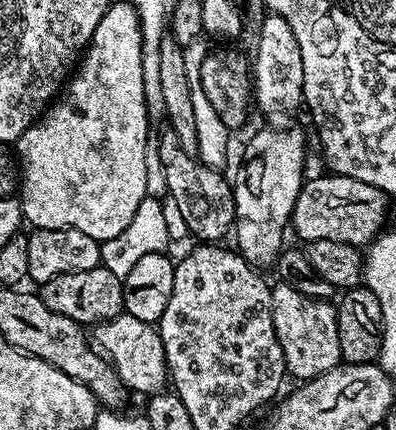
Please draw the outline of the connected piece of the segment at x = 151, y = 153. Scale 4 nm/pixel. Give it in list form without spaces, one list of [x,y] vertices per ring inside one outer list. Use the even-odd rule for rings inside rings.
[[[150,137],[146,140],[145,145],[145,189],[147,197],[136,207],[136,215],[132,215],[132,223],[116,235],[116,239],[108,239],[101,242],[102,246],[102,263],[101,268],[112,271],[112,275],[124,278],[128,271],[132,271],[132,266],[139,259],[144,259],[144,255],[153,253],[166,253],[170,237],[174,241],[187,240],[188,223],[184,219],[176,199],[168,196],[167,183],[164,178],[163,164],[160,163],[159,141],[156,137]],[[163,197],[162,205],[157,201]]]

